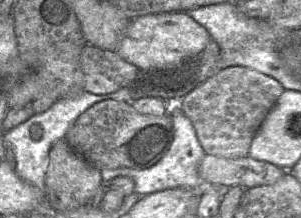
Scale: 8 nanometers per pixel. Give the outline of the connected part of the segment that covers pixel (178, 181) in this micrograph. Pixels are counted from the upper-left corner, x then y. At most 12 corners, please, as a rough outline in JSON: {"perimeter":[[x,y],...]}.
{"perimeter":[[169,102],[172,135],[146,168],[101,170],[102,184],[126,176],[147,195],[203,189],[206,154],[190,119]]}

